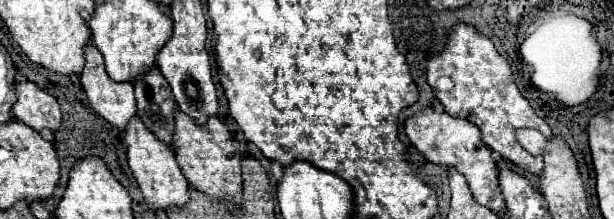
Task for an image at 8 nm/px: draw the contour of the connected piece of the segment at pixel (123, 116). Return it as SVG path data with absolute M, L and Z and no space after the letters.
M88 41L84 49L86 63L80 73L80 83L88 95L90 107L120 131L124 131L130 117L136 115L134 87L132 83L118 83L110 79L104 69L102 53L96 49L96 45L92 45L92 41Z

